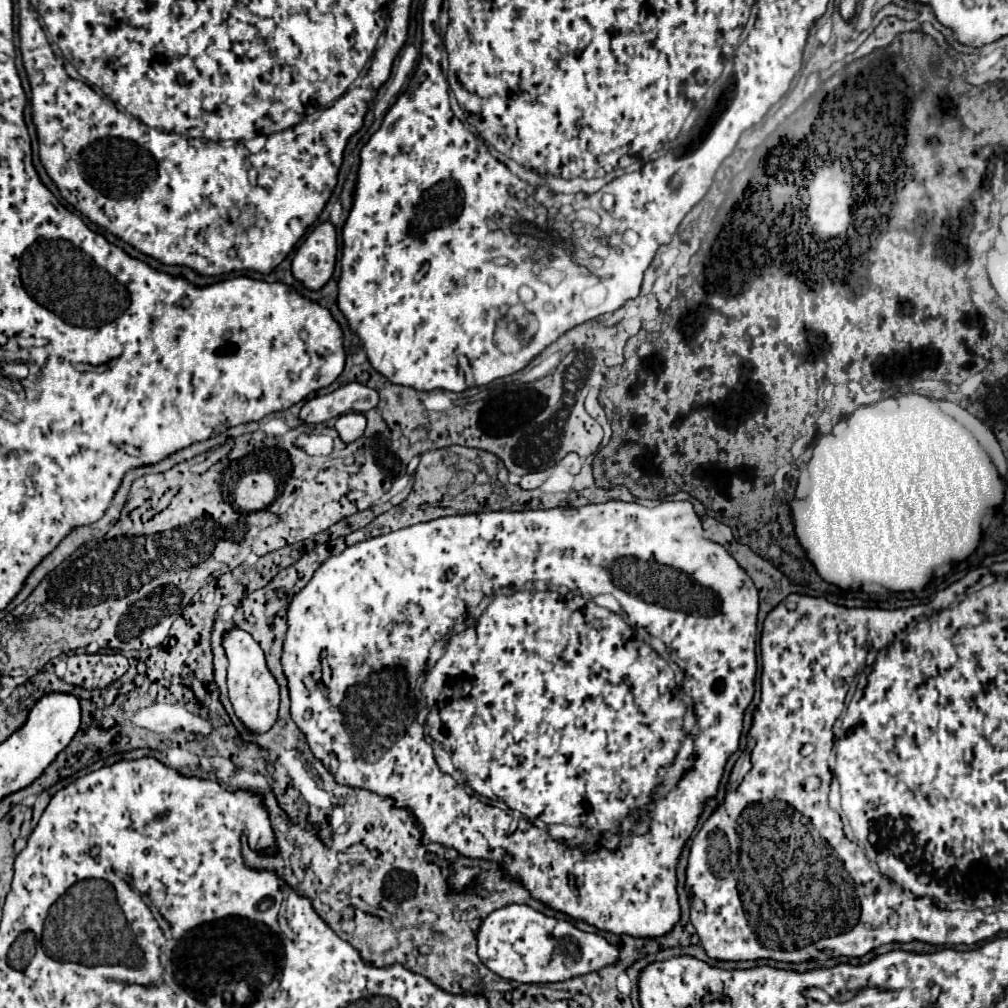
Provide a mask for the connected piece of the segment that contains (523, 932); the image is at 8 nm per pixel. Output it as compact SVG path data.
M509 905L509 907L501 907L501 909L493 911L481 923L477 941L479 941L479 957L491 971L495 971L503 979L513 979L513 981L521 981L521 983L565 981L565 979L571 979L577 975L597 971L601 967L617 961L617 947L609 945L601 935L579 931L569 921L557 919L557 917L547 917L529 905Z

